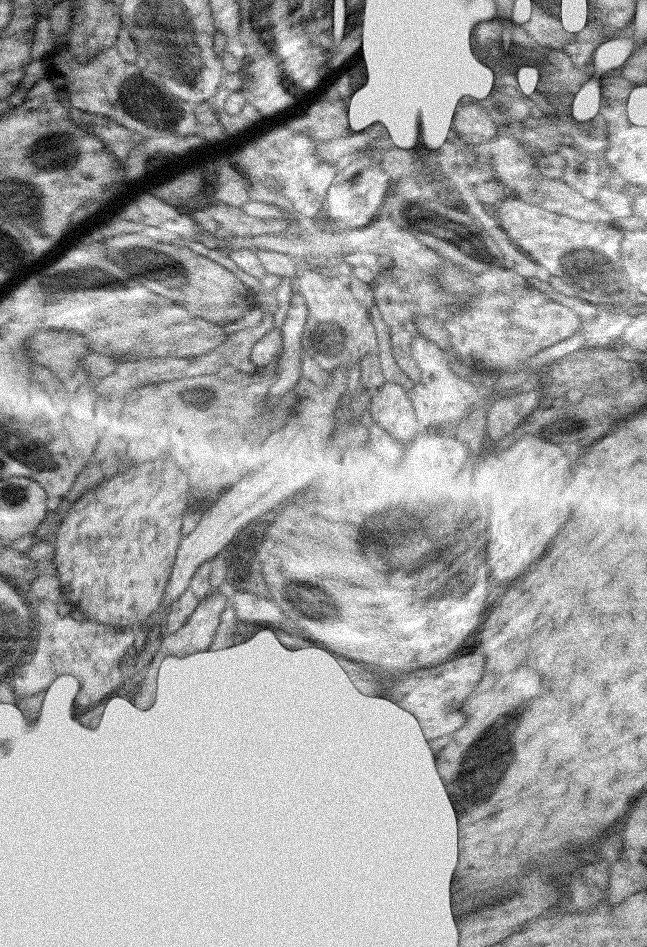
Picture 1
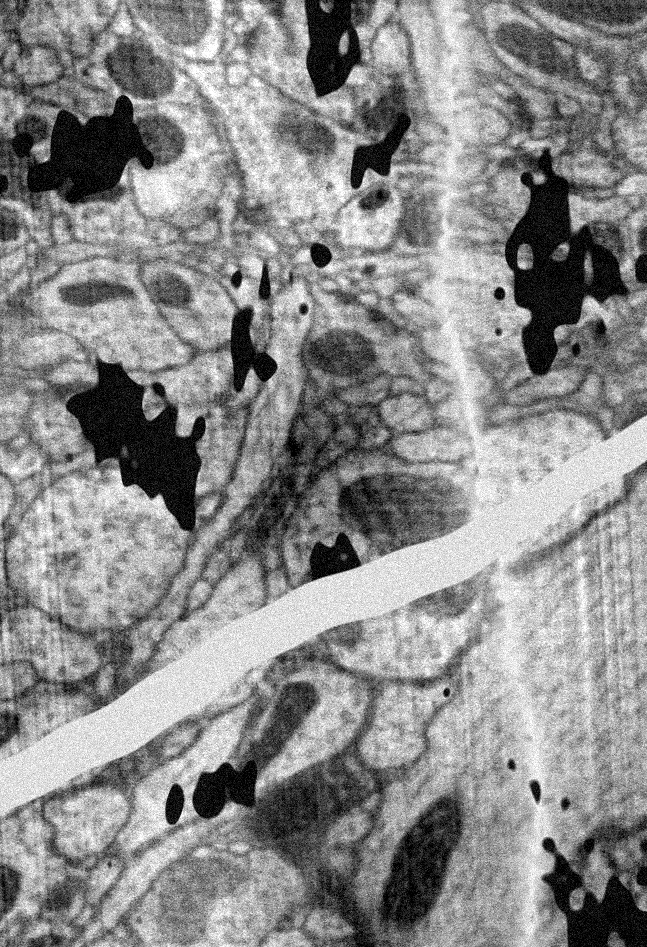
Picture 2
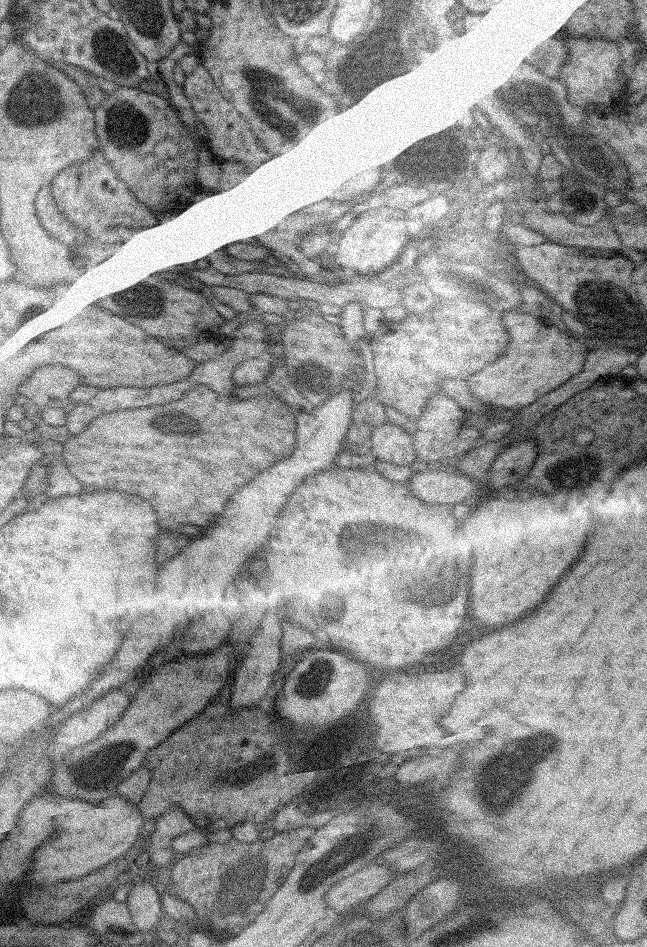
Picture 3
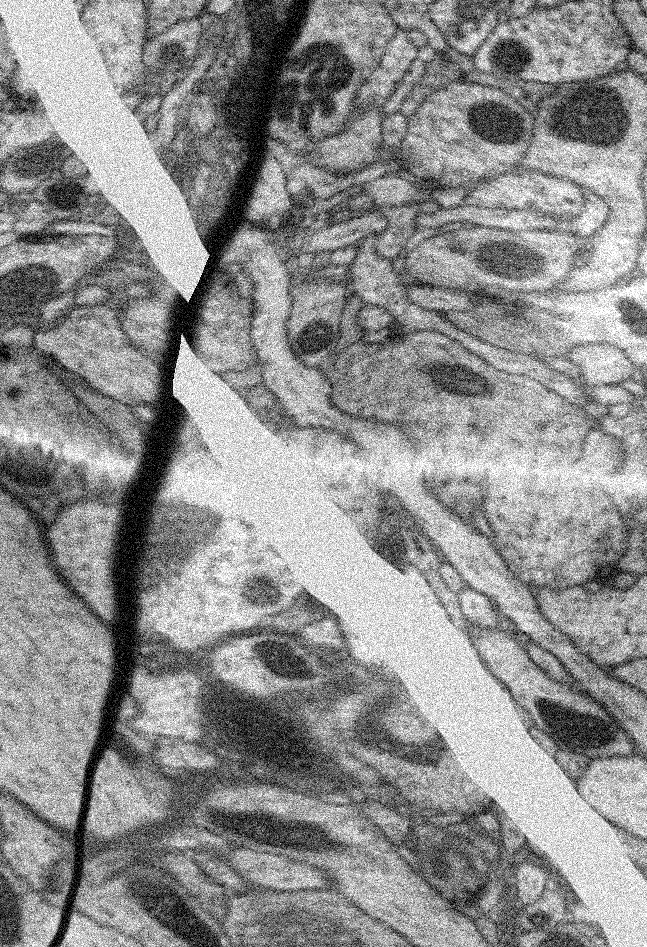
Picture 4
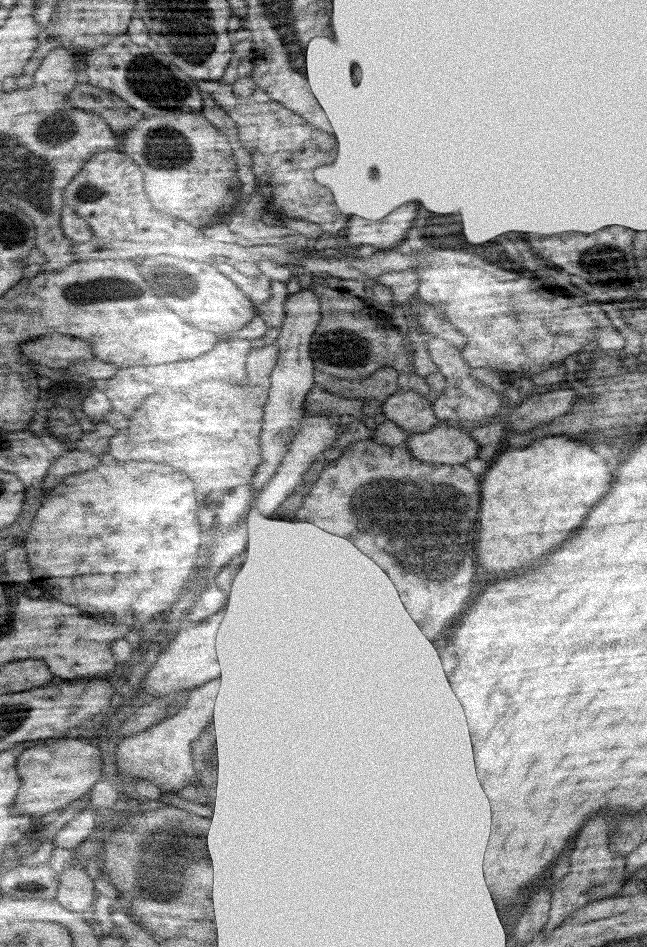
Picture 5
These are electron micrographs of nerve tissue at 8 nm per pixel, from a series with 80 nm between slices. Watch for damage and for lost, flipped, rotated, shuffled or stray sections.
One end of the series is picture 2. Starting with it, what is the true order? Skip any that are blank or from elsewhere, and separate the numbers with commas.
2, 5, 1, 3, 4

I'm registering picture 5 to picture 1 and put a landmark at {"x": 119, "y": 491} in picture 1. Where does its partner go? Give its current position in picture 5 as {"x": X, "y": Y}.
{"x": 105, "y": 487}

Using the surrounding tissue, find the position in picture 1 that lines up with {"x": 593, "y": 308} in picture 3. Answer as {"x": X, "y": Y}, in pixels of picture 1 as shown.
{"x": 581, "y": 277}

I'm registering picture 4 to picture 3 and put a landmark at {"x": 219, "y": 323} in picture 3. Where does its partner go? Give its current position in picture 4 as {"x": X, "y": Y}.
{"x": 408, "y": 269}

